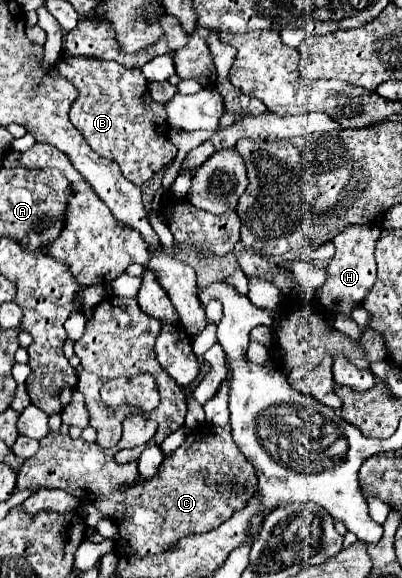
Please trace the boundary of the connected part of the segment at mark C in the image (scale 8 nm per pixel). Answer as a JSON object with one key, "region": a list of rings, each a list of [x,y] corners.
{"region":[[[209,422],[197,426],[189,432],[185,442],[165,456],[157,474],[153,478],[141,478],[137,462],[117,464],[113,454],[117,450],[101,448],[97,442],[89,444],[81,438],[73,440],[69,436],[61,436],[59,432],[49,432],[39,440],[41,448],[35,456],[27,458],[17,476],[17,490],[41,490],[41,488],[61,488],[81,502],[89,502],[89,496],[99,500],[93,502],[99,512],[109,514],[119,530],[119,540],[115,540],[115,552],[121,556],[153,556],[171,550],[183,536],[209,532],[221,526],[233,512],[245,508],[245,504],[257,496],[257,474],[253,474],[253,466],[249,466],[247,458],[237,450],[231,438],[231,426],[225,428],[213,426]]]}

